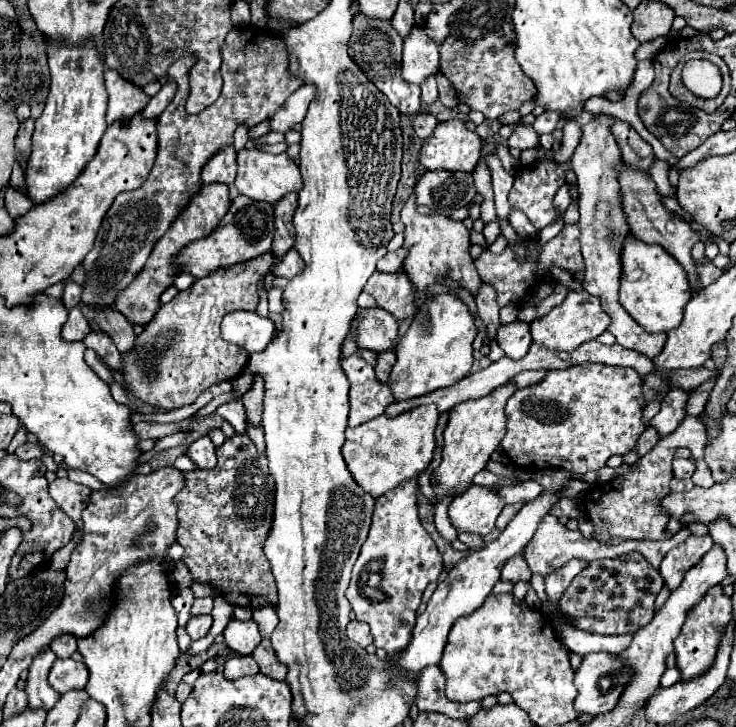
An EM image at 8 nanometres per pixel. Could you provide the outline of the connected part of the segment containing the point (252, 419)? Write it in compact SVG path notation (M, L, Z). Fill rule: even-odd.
M253 375L251 389L241 397L245 405L247 423L259 427L261 425L261 413L263 413L263 395L265 395L265 381L261 375Z

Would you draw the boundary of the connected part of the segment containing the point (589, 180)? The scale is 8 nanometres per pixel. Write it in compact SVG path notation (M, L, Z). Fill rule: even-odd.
M599 115L595 121L583 125L583 137L577 145L573 157L571 157L571 169L577 175L579 185L579 225L581 225L581 253L585 257L585 277L583 277L583 289L591 295L597 295L601 299L603 311L609 313L611 325L609 331L615 335L617 343L639 351L643 355L657 357L665 345L665 333L645 333L645 329L639 329L635 321L631 321L631 315L619 305L619 285L621 285L621 249L623 239L629 233L627 225L627 213L621 203L621 189L619 189L619 171L617 167L623 165L619 147L615 143L615 137L611 137L611 117Z

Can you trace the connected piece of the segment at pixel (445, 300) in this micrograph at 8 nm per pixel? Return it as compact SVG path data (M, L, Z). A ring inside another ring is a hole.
M441 293L439 297L433 297L427 305L423 305L423 309L417 309L407 335L395 349L397 361L389 375L393 397L397 401L407 401L461 381L473 365L475 335L477 327L467 305L451 293Z

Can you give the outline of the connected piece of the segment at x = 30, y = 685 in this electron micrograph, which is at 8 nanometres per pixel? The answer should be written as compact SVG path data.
M45 649L43 653L39 653L39 657L35 657L35 661L33 661L31 669L29 669L27 683L25 683L25 693L27 693L29 709L49 711L59 701L59 693L55 693L47 685L47 673L49 673L49 669L51 669L55 659L57 657L51 653L51 649Z

